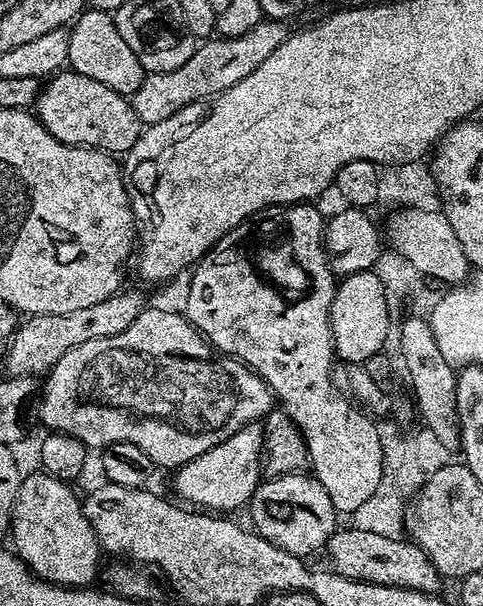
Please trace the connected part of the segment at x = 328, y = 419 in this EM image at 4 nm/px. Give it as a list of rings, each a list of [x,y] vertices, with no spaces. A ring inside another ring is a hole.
[[[299,203],[283,212],[286,214],[279,219],[274,229],[274,241],[282,245],[282,269],[276,270],[271,277],[266,269],[254,269],[254,257],[250,249],[256,248],[258,241],[254,237],[246,241],[245,224],[224,234],[189,274],[190,290],[186,293],[184,316],[218,352],[238,358],[264,379],[282,412],[297,422],[309,449],[309,468],[324,491],[328,491],[332,507],[338,511],[355,511],[356,507],[363,506],[375,494],[376,487],[380,485],[381,445],[375,422],[334,385],[332,374],[336,354],[334,336],[330,330],[330,312],[334,302],[336,275],[331,271],[330,259],[326,256],[324,216],[316,206],[314,203]],[[297,273],[299,283],[306,285],[306,289],[293,293],[290,290],[290,277]]]

